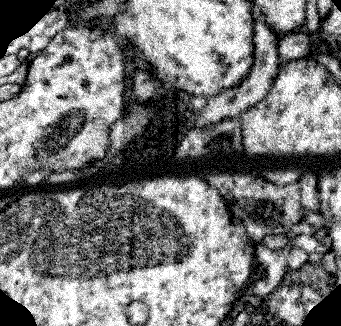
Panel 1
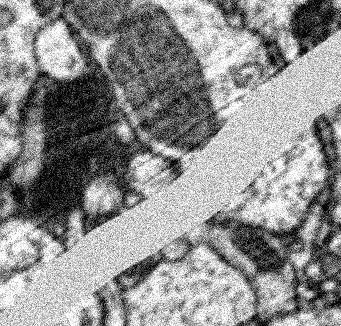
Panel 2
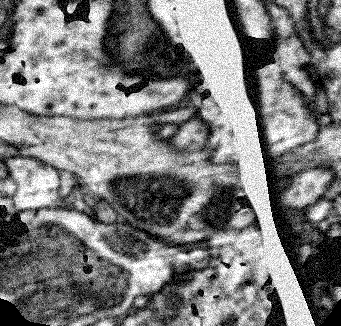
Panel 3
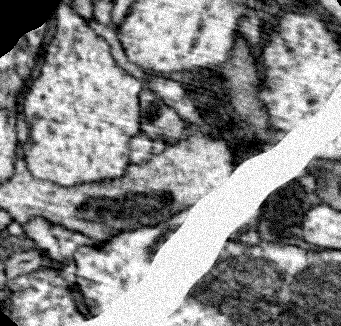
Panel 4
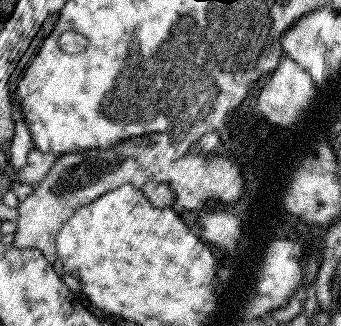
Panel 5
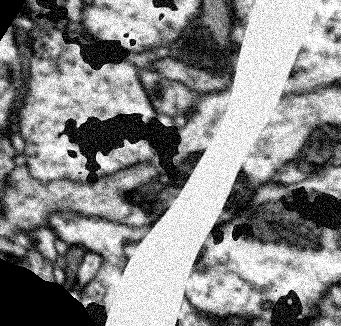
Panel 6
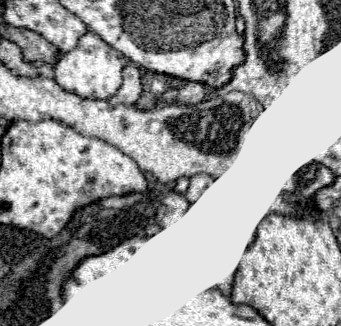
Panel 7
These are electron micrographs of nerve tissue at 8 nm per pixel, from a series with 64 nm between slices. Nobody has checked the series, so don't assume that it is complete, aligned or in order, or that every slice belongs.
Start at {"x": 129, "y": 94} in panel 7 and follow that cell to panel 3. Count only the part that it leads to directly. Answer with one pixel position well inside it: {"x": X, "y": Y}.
{"x": 67, "y": 180}

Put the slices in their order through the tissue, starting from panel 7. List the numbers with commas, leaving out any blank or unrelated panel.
7, 3, 6, 4, 5, 2, 1

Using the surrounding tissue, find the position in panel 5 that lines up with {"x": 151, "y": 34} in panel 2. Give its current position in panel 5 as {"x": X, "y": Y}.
{"x": 185, "y": 49}

